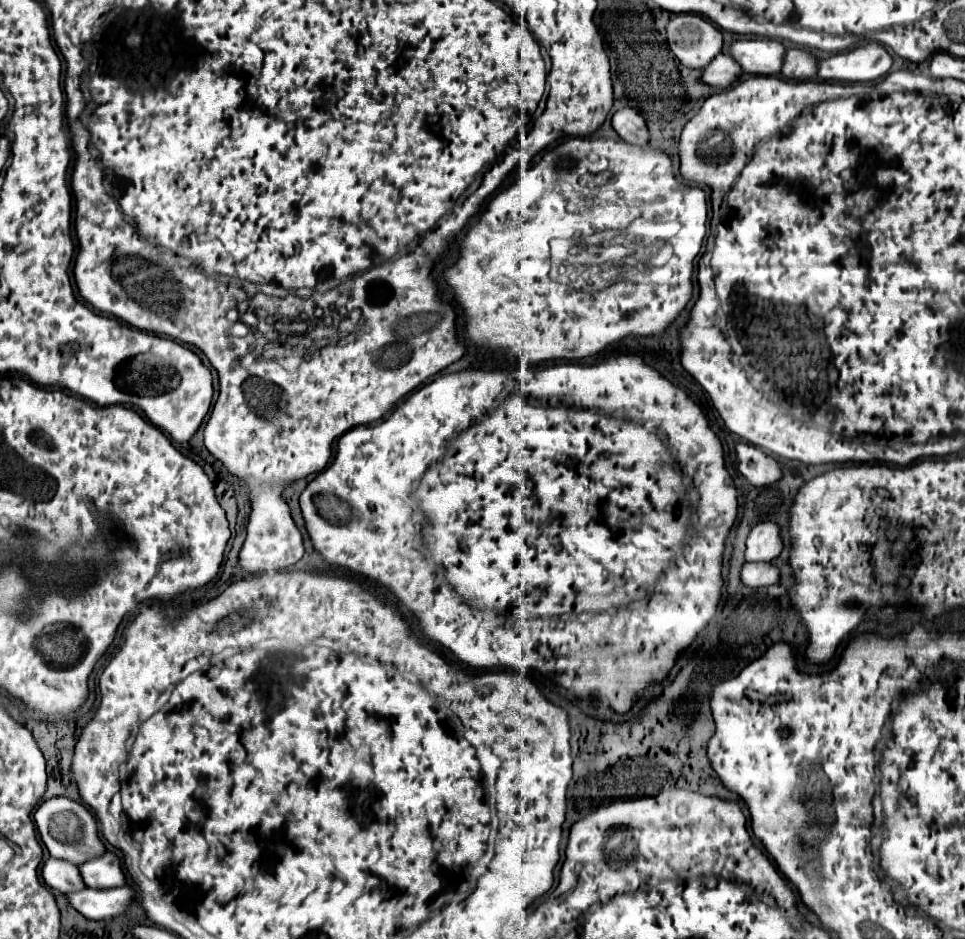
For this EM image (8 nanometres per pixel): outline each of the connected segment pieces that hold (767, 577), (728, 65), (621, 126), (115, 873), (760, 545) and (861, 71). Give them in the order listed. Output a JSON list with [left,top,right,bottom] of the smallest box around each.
[[740,563,778,587],[702,53,742,89],[612,107,648,143],[78,851,126,889],[746,521,782,561],[816,41,892,83]]

